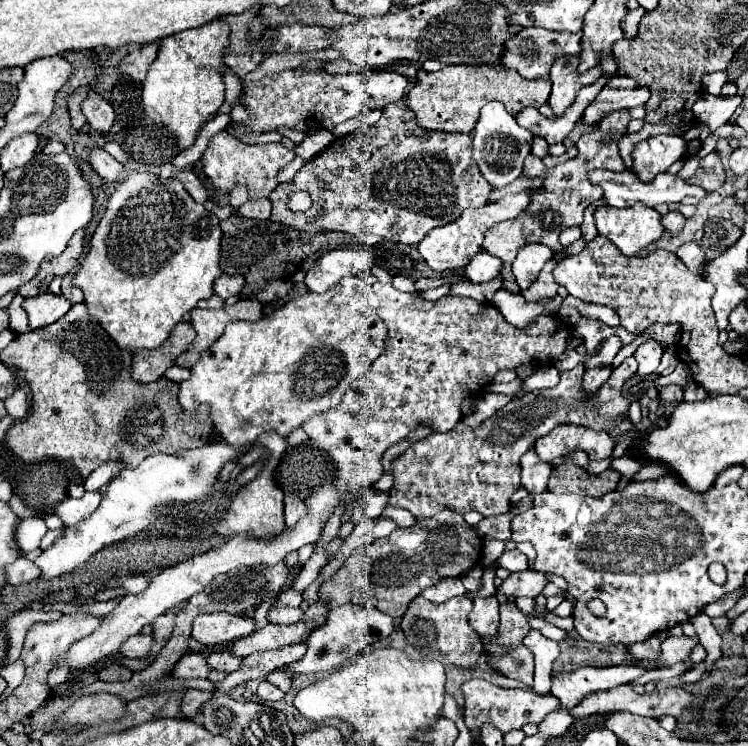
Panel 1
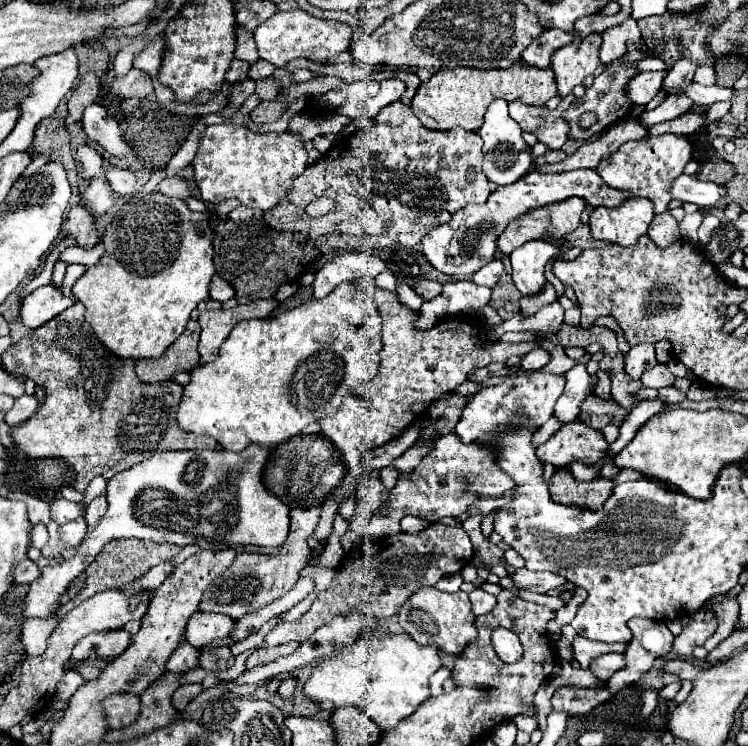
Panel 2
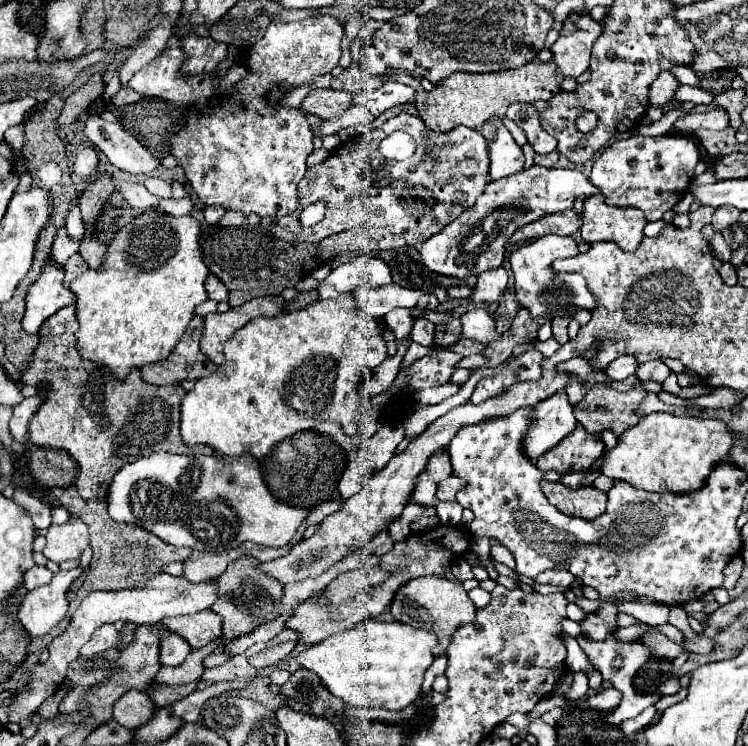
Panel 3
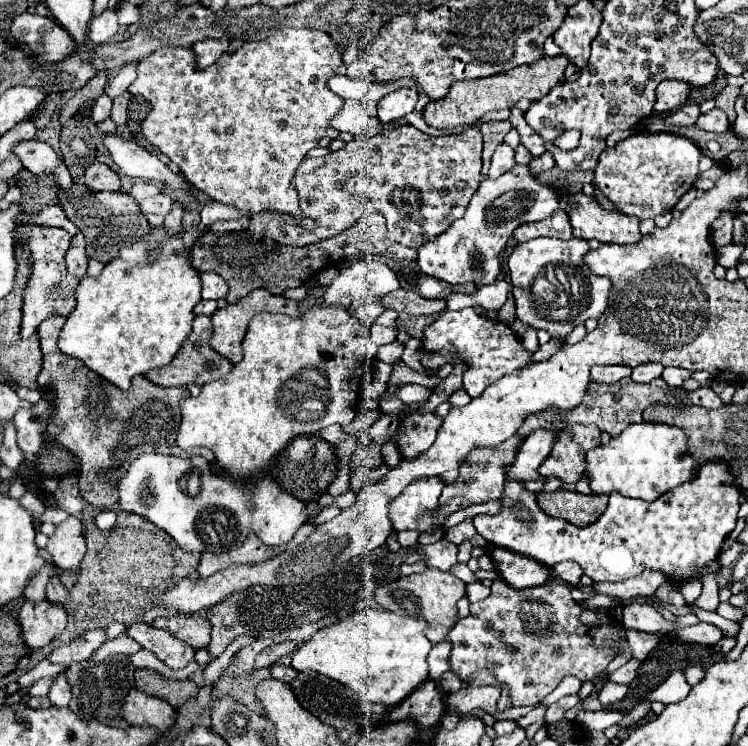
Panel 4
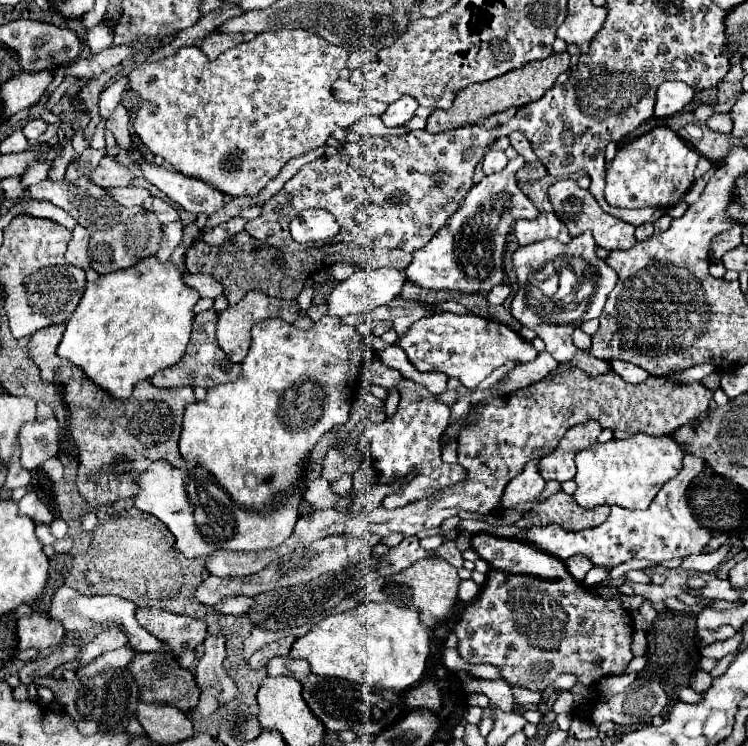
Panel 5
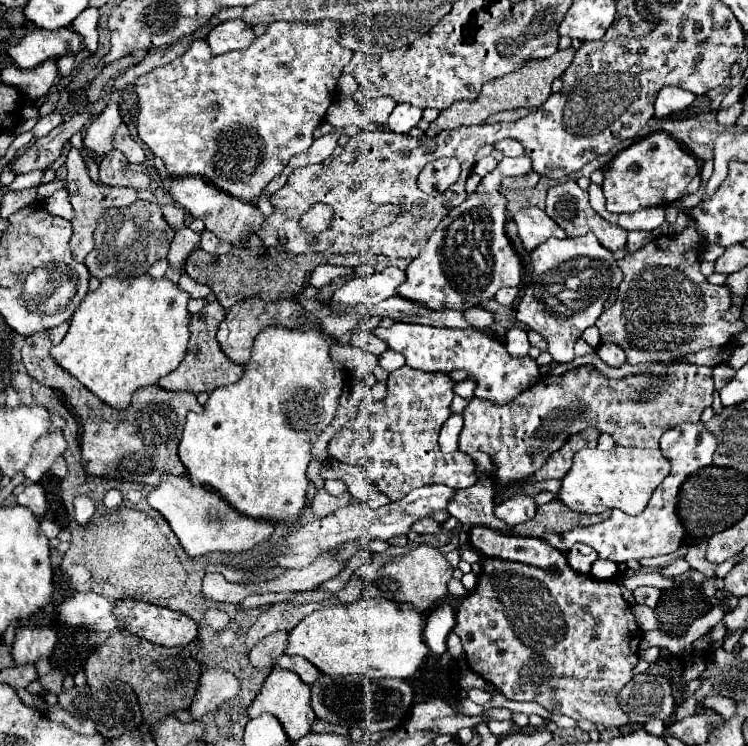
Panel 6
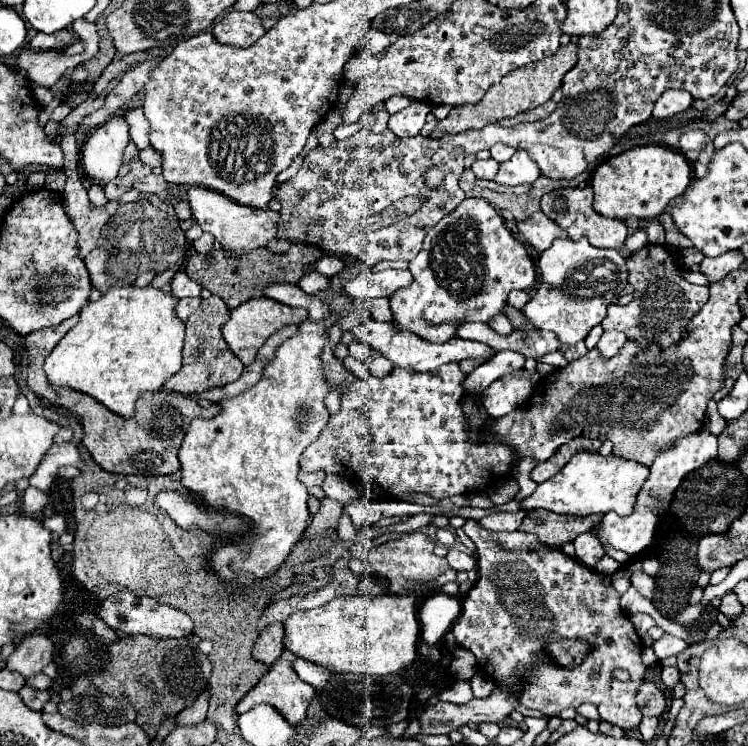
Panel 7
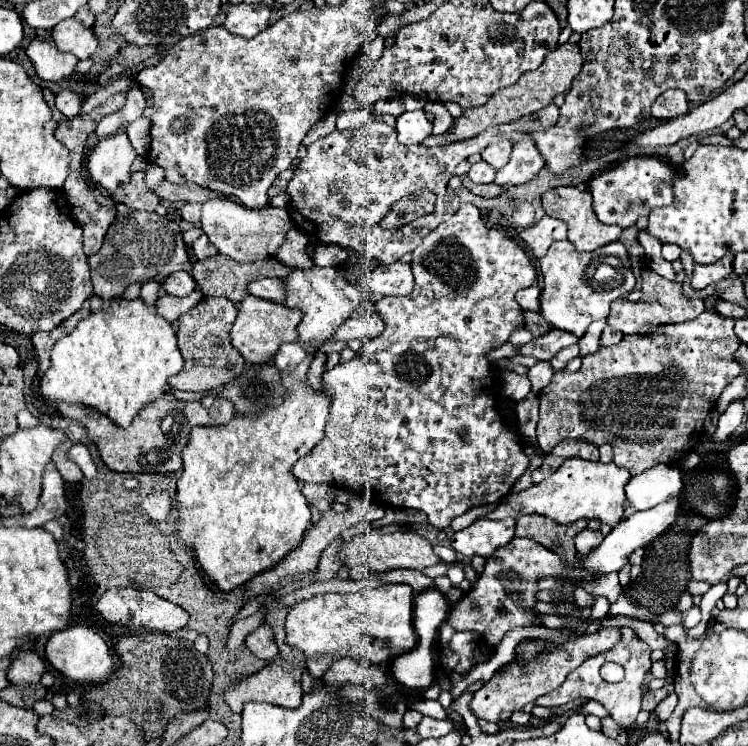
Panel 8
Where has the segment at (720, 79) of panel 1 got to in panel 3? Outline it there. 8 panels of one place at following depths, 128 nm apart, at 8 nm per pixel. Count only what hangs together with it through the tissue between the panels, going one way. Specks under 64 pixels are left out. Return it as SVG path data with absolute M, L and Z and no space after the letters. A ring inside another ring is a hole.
M674 66L670 71L672 74L676 74L676 76L680 78L680 82L682 82L682 84L696 86L696 84L700 82L700 78L696 76L696 72L692 72L692 70L690 70L690 68L686 68L686 66Z

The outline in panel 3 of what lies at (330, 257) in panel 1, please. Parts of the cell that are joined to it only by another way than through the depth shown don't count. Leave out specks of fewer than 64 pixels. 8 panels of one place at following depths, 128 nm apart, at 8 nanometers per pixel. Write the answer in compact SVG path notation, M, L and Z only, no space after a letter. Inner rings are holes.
M358 256L356 260L342 264L334 268L328 278L322 282L319 292L319 300L338 298L342 292L354 292L356 288L370 284L370 286L384 286L390 284L390 268L374 258L374 256Z

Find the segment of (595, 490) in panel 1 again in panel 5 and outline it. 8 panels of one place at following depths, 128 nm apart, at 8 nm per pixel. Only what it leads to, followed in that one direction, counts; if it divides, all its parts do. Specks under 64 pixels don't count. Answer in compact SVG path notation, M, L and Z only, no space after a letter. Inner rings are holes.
M558 492L550 496L548 500L540 502L536 508L526 512L522 520L518 520L514 526L518 528L530 528L530 526L548 526L558 524L564 530L584 530L600 526L610 514L610 506L598 506L596 510L584 510L582 506L576 506L572 502L570 494Z

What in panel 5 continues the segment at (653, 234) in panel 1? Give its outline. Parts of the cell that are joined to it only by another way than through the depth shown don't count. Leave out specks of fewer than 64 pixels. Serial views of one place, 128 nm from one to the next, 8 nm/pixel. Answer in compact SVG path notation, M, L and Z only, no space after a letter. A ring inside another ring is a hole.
M558 180L556 184L552 184L548 188L548 198L552 202L552 208L554 208L554 214L558 216L560 222L566 224L568 228L568 234L570 236L580 236L582 232L586 230L592 230L594 234L594 240L600 248L606 248L606 250L628 250L630 246L636 244L636 238L634 238L634 226L628 226L626 222L620 222L616 220L614 216L608 216L600 206L598 202L594 200L594 196L580 188L574 180Z

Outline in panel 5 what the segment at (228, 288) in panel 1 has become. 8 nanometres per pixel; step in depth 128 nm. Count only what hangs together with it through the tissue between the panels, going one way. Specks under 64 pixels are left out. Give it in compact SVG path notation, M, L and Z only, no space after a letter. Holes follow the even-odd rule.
M184 274L184 284L194 288L202 298L216 298L222 294L220 282L214 278L208 278L204 274Z

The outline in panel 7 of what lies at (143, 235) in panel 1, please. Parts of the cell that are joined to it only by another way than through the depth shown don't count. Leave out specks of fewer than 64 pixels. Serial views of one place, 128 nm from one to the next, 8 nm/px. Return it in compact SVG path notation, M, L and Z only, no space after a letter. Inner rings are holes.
M124 286L108 290L108 294L104 294L100 300L90 302L80 310L80 322L56 344L56 348L46 358L44 370L48 382L52 386L66 386L70 390L88 394L114 414L132 418L138 396L142 392L158 392L162 384L182 368L184 322L174 312L176 302L176 296L152 286Z

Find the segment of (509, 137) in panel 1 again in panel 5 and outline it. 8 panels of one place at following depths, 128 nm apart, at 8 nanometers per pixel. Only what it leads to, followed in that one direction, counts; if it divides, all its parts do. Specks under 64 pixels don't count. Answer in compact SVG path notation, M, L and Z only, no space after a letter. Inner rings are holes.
M486 152L484 158L482 158L482 170L484 174L494 174L494 172L500 172L504 170L504 166L508 164L508 158L504 152Z

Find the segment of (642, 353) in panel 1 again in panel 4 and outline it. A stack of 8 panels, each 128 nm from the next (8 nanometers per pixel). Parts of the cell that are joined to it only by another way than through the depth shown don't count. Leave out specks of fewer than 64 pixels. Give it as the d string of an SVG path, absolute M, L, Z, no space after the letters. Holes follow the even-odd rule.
M592 366L592 382L606 382L606 384L612 384L612 382L618 382L626 376L630 376L630 370L628 366Z

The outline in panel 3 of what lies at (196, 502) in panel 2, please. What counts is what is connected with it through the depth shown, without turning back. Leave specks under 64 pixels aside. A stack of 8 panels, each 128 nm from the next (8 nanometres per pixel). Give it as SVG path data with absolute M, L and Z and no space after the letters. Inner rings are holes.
M154 452L116 472L108 492L108 512L114 522L146 528L172 546L222 552L252 540L262 546L286 546L310 510L278 502L262 480L252 456L180 456ZM86 566L68 570L68 572L58 572L58 574L54 574L50 584L30 590L24 596L24 602L18 610L18 618L32 638L48 634L54 626L58 626L62 622L62 618L68 612L66 592L68 592L72 580L78 578L84 570L86 570Z

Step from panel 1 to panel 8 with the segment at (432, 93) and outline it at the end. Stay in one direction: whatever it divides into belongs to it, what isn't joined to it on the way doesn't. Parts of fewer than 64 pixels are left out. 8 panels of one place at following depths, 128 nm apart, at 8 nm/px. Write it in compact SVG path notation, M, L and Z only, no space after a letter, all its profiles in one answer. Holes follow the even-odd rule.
M560 44L556 50L552 50L544 58L544 62L536 70L532 70L528 74L522 74L516 84L496 92L484 106L464 110L464 114L454 120L454 126L446 134L428 136L424 140L424 146L446 146L446 144L452 144L452 142L462 142L462 140L474 138L476 134L484 132L486 128L492 128L492 126L498 126L498 124L508 124L508 122L518 120L518 118L522 118L526 114L538 112L540 108L548 106L556 94L564 94L564 92L568 92L572 88L572 80L580 72L582 62L584 60L580 56L578 44Z

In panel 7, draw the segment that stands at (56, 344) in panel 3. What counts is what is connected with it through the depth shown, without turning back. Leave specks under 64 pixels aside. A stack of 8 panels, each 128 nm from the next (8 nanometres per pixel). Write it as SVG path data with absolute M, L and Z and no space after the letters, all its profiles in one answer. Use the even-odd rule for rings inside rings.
M78 314L64 320L56 328L32 332L26 336L26 350L30 358L28 366L28 386L32 392L38 396L48 398L52 404L58 404L62 408L68 408L70 412L78 414L84 426L84 446L90 450L92 458L106 470L114 474L142 474L142 476L162 476L162 474L172 474L180 470L178 462L178 448L180 442L190 426L192 418L214 418L220 412L218 404L210 404L208 408L202 408L196 400L190 396L178 394L178 392L168 392L168 390L158 390L158 392L148 392L142 394L136 402L136 414L132 418L120 418L108 408L104 408L100 402L94 398L72 392L68 388L54 388L48 386L48 380L44 376L44 358L52 352L52 348L60 342L60 338L78 322Z

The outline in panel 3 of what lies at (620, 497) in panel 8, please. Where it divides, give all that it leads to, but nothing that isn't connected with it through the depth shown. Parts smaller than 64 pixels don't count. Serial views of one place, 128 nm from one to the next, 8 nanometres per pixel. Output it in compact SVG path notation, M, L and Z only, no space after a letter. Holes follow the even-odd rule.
M654 412L632 428L628 428L612 450L606 450L602 456L600 472L612 480L624 480L634 488L642 488L648 492L692 492L704 484L704 478L712 472L716 462L728 458L728 450L732 448L732 432L720 420L704 420L692 416L674 416L666 412Z

